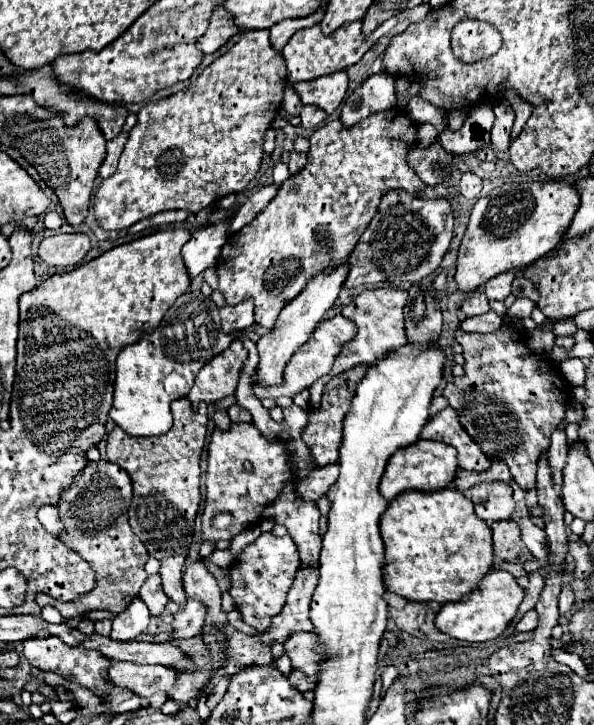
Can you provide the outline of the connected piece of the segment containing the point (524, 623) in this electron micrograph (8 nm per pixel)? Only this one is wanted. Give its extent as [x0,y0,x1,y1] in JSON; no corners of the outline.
[516,609,538,633]

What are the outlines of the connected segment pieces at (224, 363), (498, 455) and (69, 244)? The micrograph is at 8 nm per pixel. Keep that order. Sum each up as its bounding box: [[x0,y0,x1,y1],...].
[[188,339,248,407],[444,329,570,517],[38,233,90,267]]

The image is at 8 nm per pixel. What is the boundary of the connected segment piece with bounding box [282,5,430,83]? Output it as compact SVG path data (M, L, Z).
M418 5L412 11L414 15L396 15L391 17L370 35L362 33L362 21L346 23L346 27L334 31L334 35L324 35L319 25L314 25L310 29L296 31L292 35L292 39L290 39L290 43L286 43L286 47L282 49L282 55L284 55L286 65L288 65L288 81L290 83L312 81L312 79L318 79L318 77L324 77L324 75L330 75L330 73L336 73L336 71L344 71L344 69L356 65L364 57L364 53L370 51L372 45L376 45L376 41L386 35L396 24L402 21L408 21L408 23L420 21L420 19L424 19L424 15L428 11L430 11L428 5Z

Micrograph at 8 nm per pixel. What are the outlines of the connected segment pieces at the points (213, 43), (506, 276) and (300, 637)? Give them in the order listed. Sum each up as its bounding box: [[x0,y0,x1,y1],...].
[[198,7,240,53],[484,271,514,301],[284,633,322,681]]

